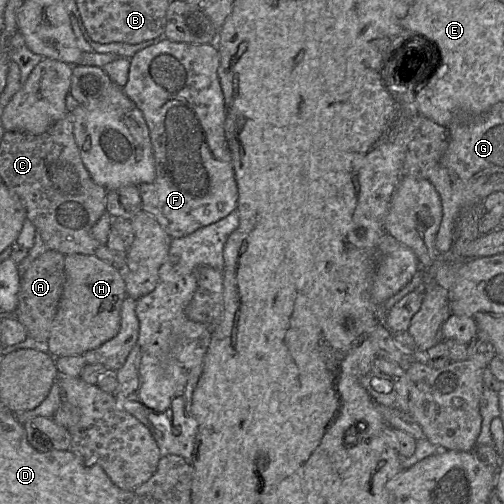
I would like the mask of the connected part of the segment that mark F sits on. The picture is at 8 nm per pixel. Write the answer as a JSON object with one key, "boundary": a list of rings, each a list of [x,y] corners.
{"boundary":[[[168,39],[145,47],[136,52],[130,59],[128,80],[123,89],[125,94],[143,113],[150,134],[155,165],[154,181],[138,186],[138,191],[142,200],[142,210],[154,217],[171,238],[183,237],[191,234],[202,227],[223,219],[237,209],[238,191],[231,154],[224,133],[225,106],[218,77],[218,67],[219,52],[215,44],[189,44],[174,42]]]}

